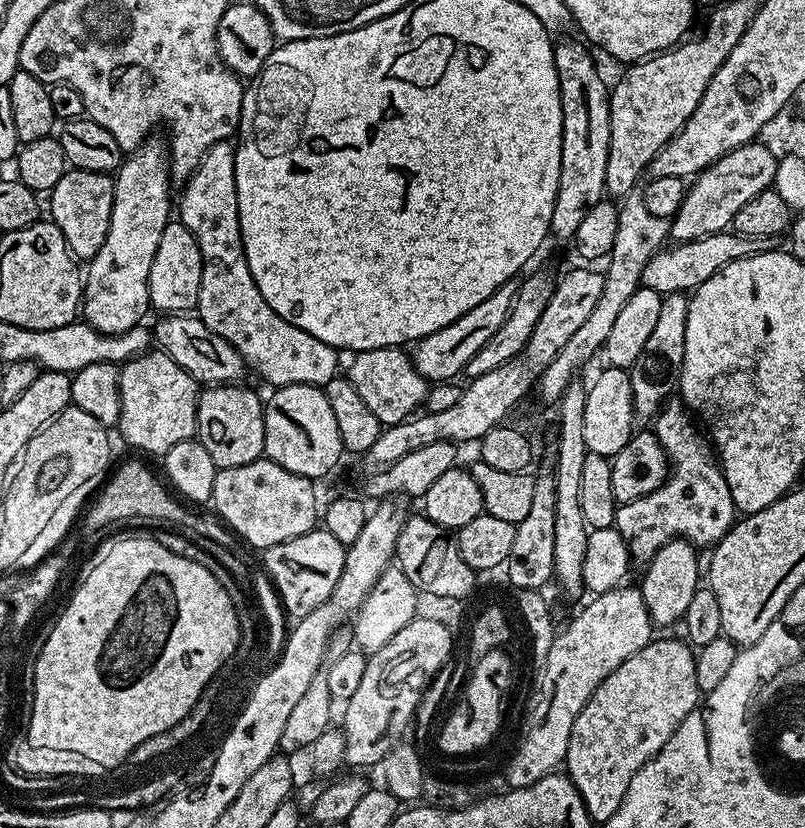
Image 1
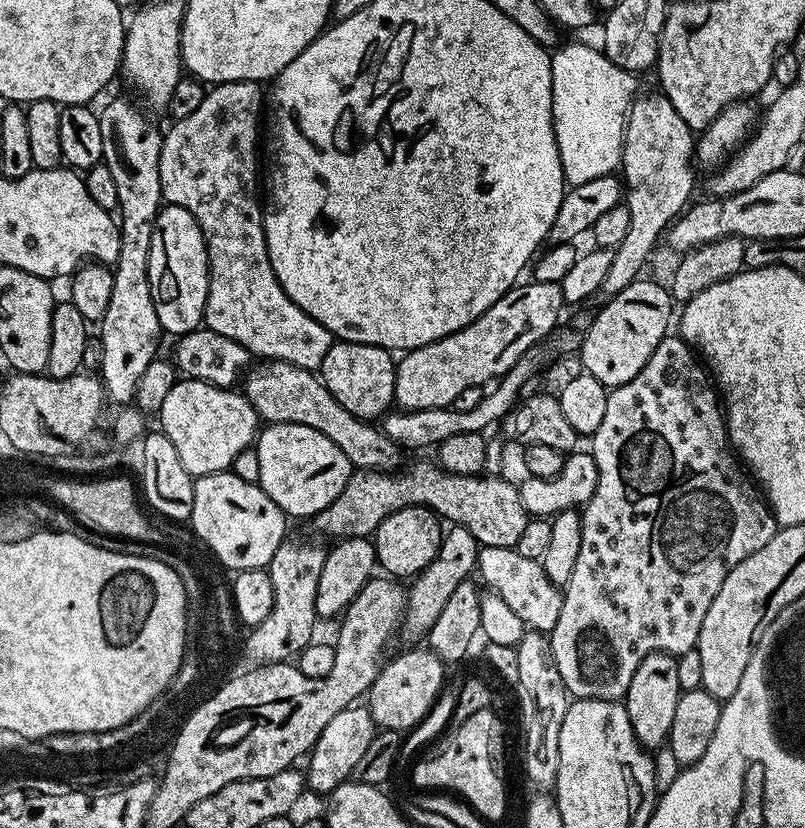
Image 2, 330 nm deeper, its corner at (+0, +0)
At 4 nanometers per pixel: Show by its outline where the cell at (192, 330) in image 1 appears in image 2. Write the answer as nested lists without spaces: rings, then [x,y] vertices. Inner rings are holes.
[[[269,360],[249,367],[243,384],[242,394],[252,403],[261,421],[268,424],[301,424],[310,426],[310,430],[318,430],[318,434],[326,434],[326,438],[330,438],[334,446],[346,454],[356,470],[395,472],[401,467],[400,445],[385,434],[383,427],[350,414],[350,410],[346,410],[342,402],[330,394],[330,390],[326,390],[324,381],[315,371],[281,360]]]

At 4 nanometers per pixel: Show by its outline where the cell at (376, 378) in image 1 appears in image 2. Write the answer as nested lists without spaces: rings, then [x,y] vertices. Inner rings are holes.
[[[554,282],[523,284],[498,298],[490,310],[462,330],[426,346],[407,349],[396,365],[395,403],[405,412],[447,408],[462,390],[499,381],[526,350],[544,344],[561,323],[560,311],[566,308],[564,295]]]

